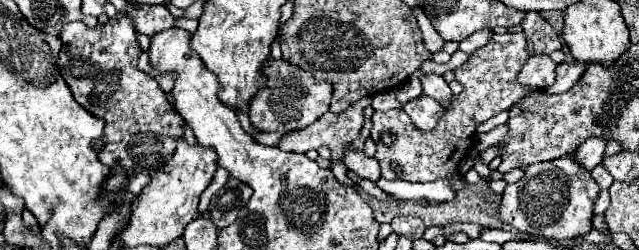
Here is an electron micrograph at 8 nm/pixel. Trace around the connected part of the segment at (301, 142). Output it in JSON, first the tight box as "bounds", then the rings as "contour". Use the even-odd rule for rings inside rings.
{"bounds":[277,96,372,162],"contour":[[[366,96],[341,114],[327,112],[313,126],[293,134],[285,134],[277,148],[285,152],[305,154],[307,150],[317,150],[321,144],[325,144],[331,148],[331,160],[339,162],[343,146],[351,144],[359,136],[364,123],[363,108],[371,103],[372,96]]]}

